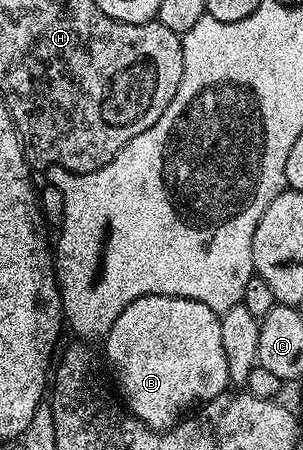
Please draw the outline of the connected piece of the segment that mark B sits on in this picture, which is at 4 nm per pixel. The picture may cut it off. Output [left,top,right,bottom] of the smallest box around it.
[102,296,229,430]

